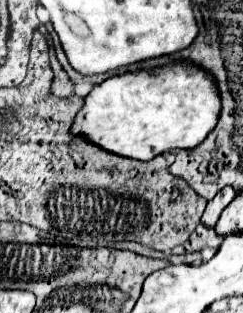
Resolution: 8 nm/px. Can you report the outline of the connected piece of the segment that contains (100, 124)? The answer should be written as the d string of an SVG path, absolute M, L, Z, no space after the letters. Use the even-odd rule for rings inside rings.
M172 63L154 71L114 75L110 79L104 79L100 85L94 85L84 99L84 107L78 111L70 133L74 137L84 137L88 143L108 153L138 161L150 161L156 155L172 149L194 149L196 145L200 145L206 133L210 133L210 129L214 129L214 125L218 123L218 109L220 97L214 85L214 77L202 73L202 69L194 69L194 65Z

